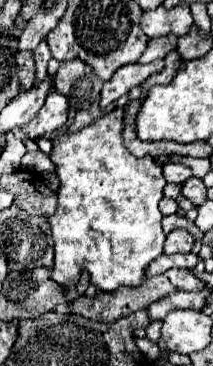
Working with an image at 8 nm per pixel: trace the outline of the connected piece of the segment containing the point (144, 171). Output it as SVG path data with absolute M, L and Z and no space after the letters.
M113 109L105 113L101 119L93 121L91 125L71 133L55 137L53 151L49 159L55 163L55 173L59 177L57 189L57 211L47 221L51 225L51 237L55 243L55 259L53 259L53 273L59 285L75 285L81 277L81 269L87 269L91 275L91 283L97 285L99 291L115 291L119 287L137 287L143 281L143 269L163 253L165 235L161 229L161 211L159 201L163 197L165 177L161 165L153 157L133 157L123 141L123 109Z

